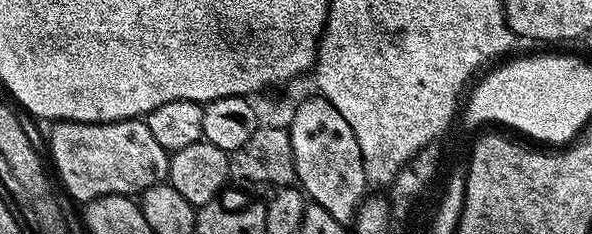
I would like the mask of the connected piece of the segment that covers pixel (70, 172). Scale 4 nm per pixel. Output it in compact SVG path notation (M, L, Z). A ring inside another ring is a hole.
M135 118L133 120L117 120L116 122L108 122L107 124L85 124L84 122L72 122L71 120L60 120L60 121L57 121L57 123L55 123L51 128L54 128L54 129L52 129L50 132L50 156L51 157L49 156L49 159L52 161L52 168L53 168L53 171L56 173L56 176L57 176L56 171L58 171L58 176L60 179L62 179L62 184L64 187L66 187L67 194L70 195L71 198L74 200L82 200L81 202L89 202L91 200L95 200L96 198L100 198L101 196L133 197L135 194L142 193L142 191L145 190L145 188L151 188L152 186L156 186L157 184L163 183L163 181L165 181L167 177L169 177L170 175L170 156L164 150L164 146L160 146L160 142L156 142L156 138L152 135L152 130L148 130L148 126L146 125L145 119Z

